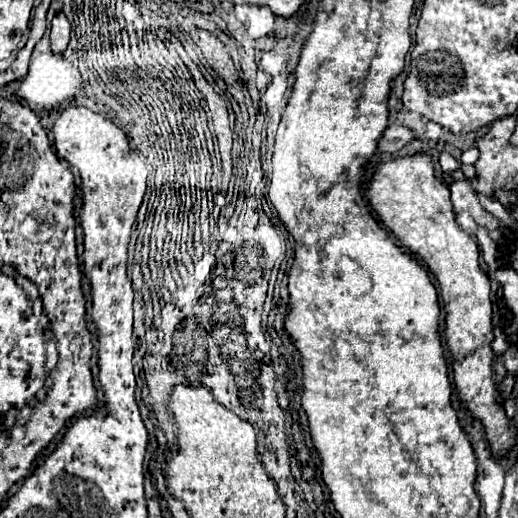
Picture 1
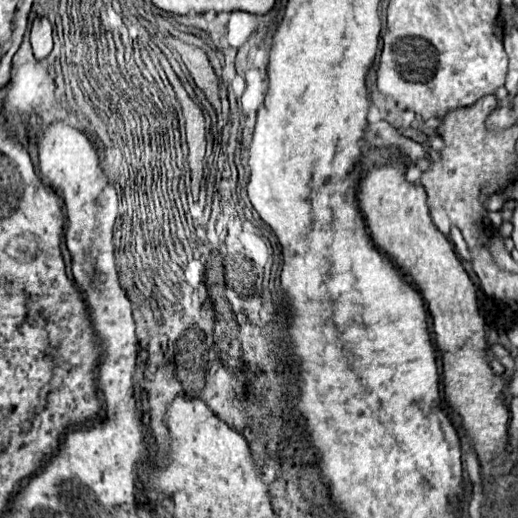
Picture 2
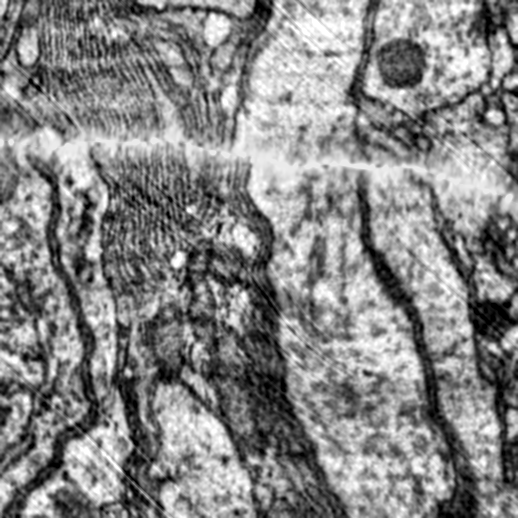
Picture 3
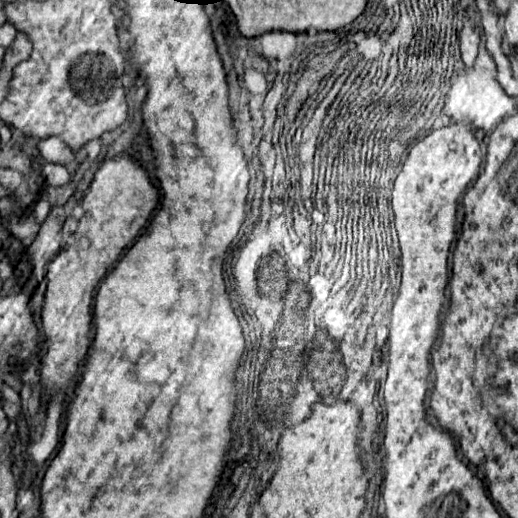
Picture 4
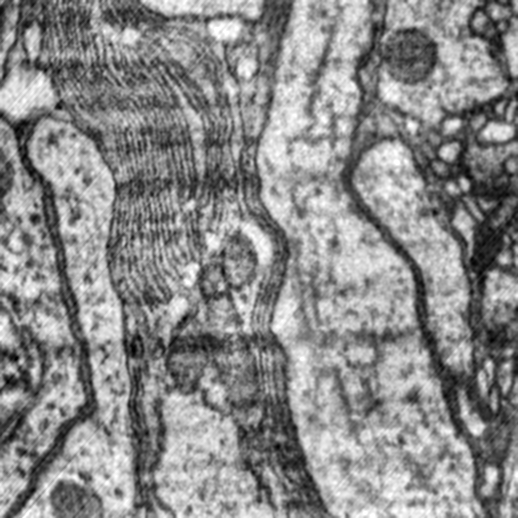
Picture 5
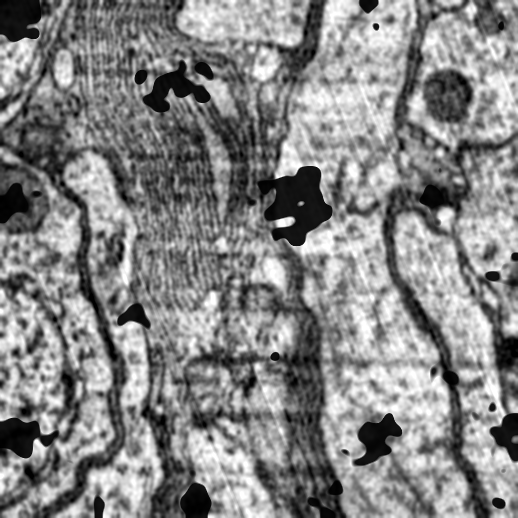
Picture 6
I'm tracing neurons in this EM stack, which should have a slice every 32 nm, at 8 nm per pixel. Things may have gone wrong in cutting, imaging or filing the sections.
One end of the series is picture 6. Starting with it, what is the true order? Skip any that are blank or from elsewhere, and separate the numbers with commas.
6, 3, 2, 1, 5, 4

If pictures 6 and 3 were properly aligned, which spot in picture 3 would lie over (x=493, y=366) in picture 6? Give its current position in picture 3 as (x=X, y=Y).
(x=469, y=332)

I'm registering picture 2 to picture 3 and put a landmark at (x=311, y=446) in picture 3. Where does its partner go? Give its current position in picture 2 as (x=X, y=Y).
(x=323, y=453)

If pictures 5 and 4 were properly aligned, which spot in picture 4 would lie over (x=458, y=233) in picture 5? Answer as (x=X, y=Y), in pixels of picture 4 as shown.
(x=50, y=256)

